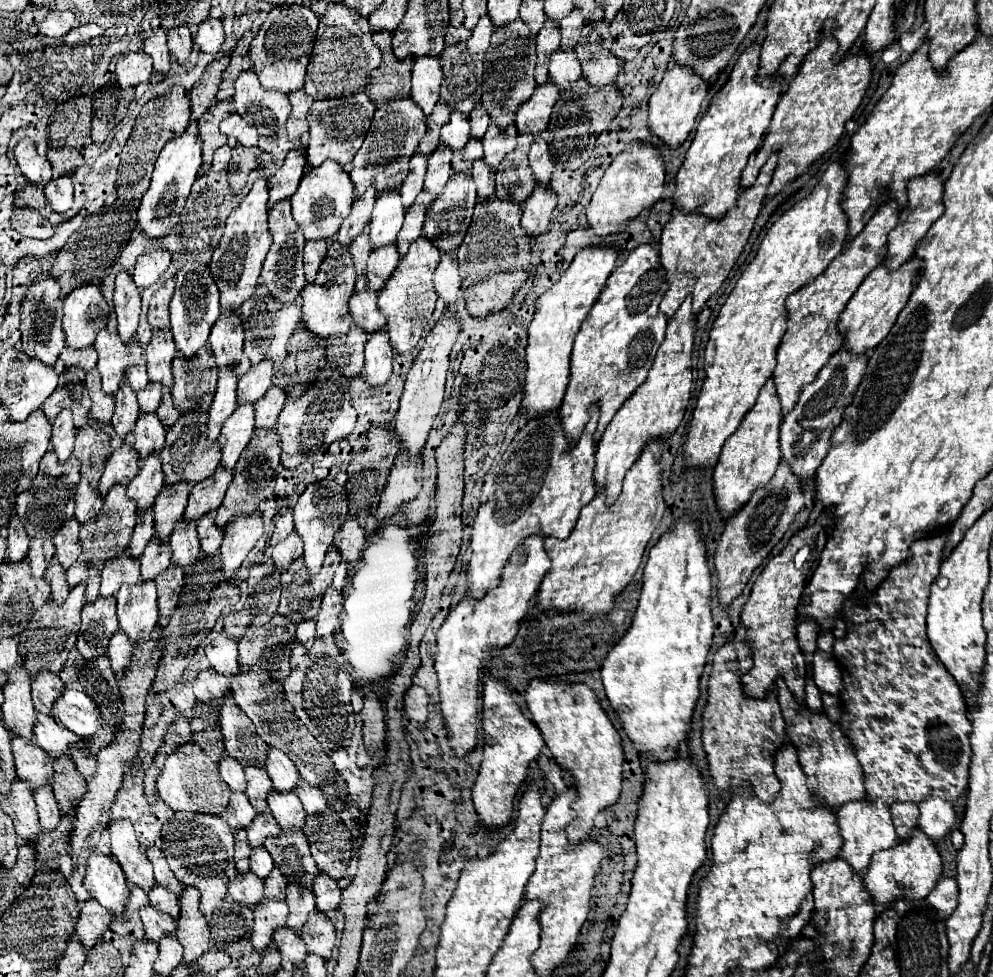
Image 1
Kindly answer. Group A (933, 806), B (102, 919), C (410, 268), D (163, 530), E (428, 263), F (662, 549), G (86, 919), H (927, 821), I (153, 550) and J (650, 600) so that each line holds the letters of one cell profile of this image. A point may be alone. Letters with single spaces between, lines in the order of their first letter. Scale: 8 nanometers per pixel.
A H
B G
C E
D
F J
I

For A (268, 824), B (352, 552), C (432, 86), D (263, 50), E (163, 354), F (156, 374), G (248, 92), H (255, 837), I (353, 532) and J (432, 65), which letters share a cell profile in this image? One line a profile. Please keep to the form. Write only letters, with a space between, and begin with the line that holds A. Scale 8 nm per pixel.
A H
B I
C J
D
E F
G

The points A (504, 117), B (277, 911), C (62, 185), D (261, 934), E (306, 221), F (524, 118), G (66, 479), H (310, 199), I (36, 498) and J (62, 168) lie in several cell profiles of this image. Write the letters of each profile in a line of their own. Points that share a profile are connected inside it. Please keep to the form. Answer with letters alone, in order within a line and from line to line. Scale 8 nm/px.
A
B D
C
E H
F
G I
J

